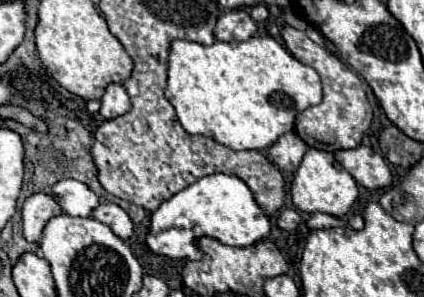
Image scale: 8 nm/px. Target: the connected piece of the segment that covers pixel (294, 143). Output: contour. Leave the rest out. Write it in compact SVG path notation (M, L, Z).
M284 134L278 138L276 144L270 146L270 156L274 160L274 164L286 172L296 172L304 154L310 150L310 146L296 134Z

